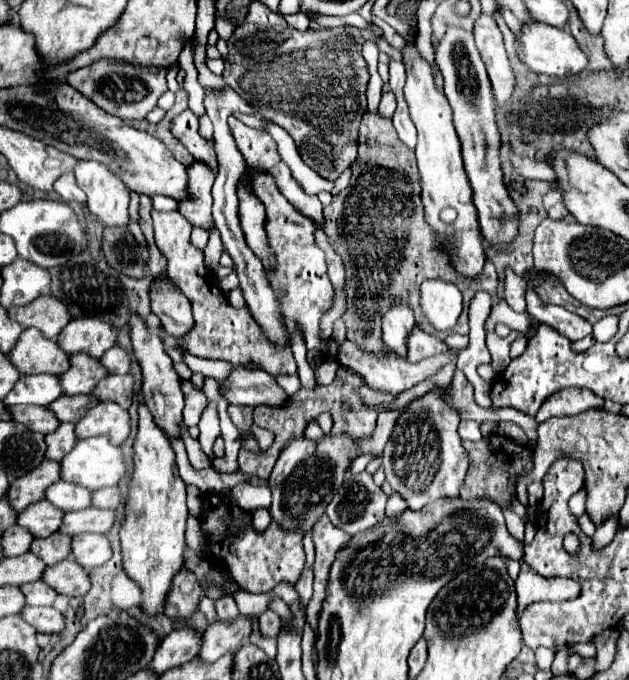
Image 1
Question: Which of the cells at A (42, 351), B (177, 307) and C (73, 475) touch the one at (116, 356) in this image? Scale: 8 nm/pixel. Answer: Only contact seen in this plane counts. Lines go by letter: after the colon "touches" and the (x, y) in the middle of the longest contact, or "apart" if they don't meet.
A: apart
B: apart
C: apart

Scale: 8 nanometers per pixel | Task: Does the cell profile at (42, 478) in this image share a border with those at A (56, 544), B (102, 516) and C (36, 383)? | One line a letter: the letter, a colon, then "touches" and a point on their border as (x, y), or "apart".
A: apart
B: apart
C: apart

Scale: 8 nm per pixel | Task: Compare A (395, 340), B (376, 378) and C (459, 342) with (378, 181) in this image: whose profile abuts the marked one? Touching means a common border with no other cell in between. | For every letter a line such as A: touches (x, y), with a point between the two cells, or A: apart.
A: touches (389, 309)
B: touches (365, 350)
C: touches (460, 334)

